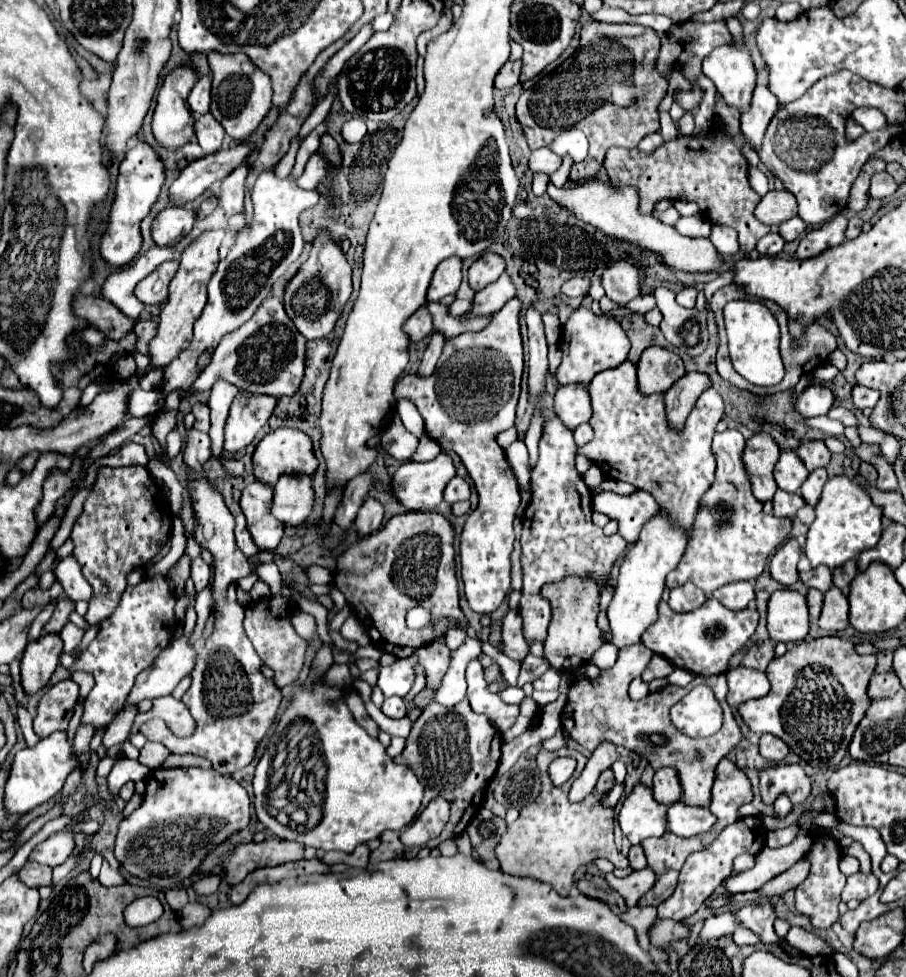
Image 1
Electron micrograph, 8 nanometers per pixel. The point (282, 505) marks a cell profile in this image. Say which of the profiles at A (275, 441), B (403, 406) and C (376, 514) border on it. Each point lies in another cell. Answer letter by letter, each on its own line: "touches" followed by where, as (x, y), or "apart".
A: touches (293, 474)
B: apart
C: apart

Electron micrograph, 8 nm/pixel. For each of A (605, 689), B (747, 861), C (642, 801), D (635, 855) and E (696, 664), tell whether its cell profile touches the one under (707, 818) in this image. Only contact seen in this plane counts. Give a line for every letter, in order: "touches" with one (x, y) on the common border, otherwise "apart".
A: touches (693, 806)
B: apart
C: touches (667, 818)
D: apart
E: apart

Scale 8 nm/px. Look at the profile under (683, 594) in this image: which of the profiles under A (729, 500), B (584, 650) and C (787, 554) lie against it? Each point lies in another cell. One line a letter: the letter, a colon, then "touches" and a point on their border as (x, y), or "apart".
A: touches (694, 585)
B: apart
C: apart

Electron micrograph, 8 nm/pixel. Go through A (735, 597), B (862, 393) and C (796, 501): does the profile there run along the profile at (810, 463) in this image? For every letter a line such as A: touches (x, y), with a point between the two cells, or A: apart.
A: apart
B: apart
C: apart

